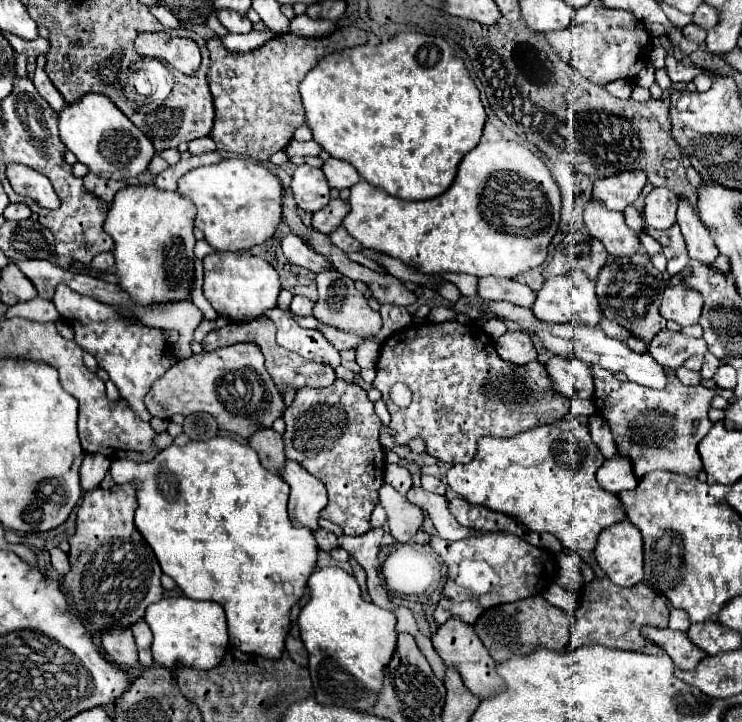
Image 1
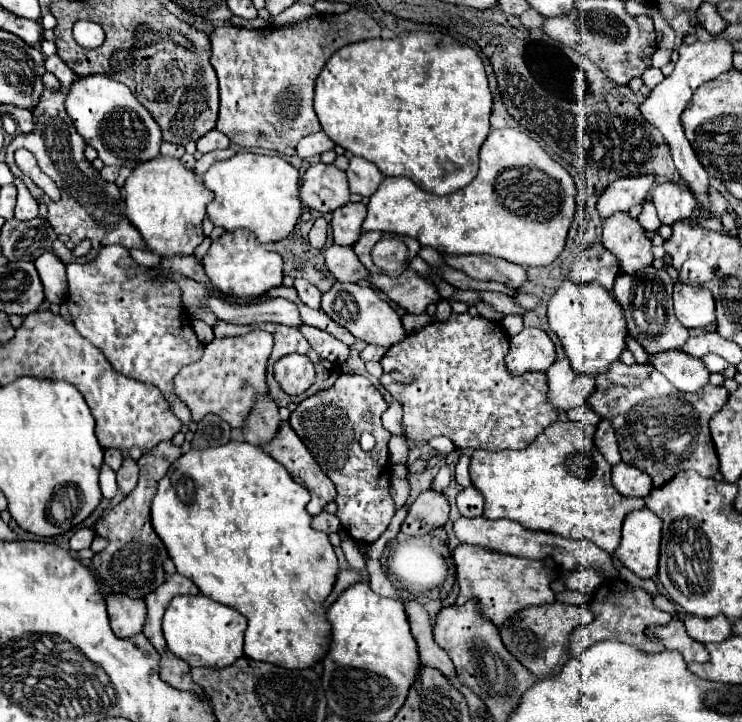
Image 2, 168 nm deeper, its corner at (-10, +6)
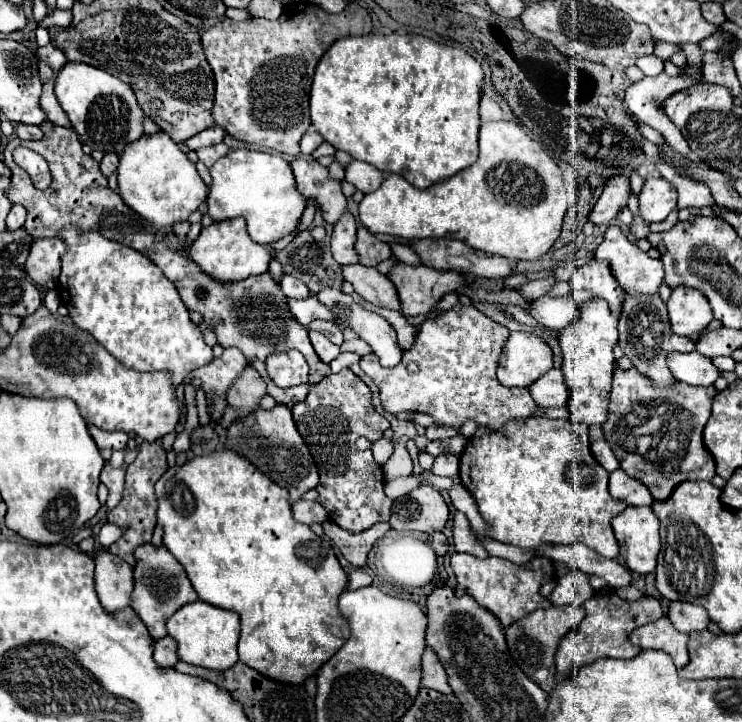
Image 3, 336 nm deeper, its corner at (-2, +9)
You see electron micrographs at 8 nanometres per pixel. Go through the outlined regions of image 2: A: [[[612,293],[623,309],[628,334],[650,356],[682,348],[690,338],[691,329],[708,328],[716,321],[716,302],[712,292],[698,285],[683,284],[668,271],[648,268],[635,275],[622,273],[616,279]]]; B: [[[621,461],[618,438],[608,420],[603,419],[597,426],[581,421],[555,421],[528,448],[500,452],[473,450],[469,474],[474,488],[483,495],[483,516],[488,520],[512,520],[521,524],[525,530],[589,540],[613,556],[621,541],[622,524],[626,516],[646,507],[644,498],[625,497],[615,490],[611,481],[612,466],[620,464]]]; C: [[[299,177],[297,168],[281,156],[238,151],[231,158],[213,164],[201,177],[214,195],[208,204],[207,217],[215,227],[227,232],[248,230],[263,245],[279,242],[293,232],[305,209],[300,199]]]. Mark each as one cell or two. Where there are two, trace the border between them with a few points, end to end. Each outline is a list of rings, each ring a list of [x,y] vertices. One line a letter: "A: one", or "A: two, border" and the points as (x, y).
A: two, border (675, 280), (671, 292), (673, 313), (676, 319), (688, 331)
B: two, border (596, 426), (593, 434), (594, 445), (611, 467)
C: one

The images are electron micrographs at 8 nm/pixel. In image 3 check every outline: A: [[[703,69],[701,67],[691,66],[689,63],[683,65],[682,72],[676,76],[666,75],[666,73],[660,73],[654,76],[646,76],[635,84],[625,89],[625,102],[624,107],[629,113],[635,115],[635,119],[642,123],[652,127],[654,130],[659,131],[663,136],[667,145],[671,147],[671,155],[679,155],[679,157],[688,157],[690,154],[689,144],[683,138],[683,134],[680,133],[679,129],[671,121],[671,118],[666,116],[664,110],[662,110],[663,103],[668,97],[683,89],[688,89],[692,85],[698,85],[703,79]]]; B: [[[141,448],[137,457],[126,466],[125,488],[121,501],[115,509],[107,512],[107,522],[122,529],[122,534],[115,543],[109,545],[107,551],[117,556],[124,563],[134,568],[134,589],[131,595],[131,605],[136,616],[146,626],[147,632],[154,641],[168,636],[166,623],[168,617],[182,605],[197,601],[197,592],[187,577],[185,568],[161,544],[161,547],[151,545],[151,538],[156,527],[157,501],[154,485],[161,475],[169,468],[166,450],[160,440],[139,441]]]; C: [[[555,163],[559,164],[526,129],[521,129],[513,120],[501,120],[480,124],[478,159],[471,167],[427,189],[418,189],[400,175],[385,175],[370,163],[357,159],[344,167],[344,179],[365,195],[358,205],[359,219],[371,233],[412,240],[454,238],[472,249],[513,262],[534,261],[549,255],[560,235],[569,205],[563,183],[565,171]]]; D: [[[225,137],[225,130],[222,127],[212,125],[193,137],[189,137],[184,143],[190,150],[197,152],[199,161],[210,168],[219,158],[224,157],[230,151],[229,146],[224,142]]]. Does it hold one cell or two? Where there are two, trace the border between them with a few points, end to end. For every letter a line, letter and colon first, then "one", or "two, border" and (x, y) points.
A: one
B: two, border (150, 542), (141, 544), (133, 552), (136, 561), (135, 567)
C: two, border (385, 175), (376, 189), (364, 194)
D: two, border (223, 142), (204, 146), (197, 151)

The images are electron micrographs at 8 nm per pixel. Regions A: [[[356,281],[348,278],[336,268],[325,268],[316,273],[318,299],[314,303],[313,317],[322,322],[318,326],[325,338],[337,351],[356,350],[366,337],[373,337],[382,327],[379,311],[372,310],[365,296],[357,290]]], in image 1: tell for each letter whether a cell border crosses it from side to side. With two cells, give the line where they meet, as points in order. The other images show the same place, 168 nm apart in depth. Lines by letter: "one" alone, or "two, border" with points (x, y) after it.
A: two, border (322, 324), (332, 325), (365, 337)

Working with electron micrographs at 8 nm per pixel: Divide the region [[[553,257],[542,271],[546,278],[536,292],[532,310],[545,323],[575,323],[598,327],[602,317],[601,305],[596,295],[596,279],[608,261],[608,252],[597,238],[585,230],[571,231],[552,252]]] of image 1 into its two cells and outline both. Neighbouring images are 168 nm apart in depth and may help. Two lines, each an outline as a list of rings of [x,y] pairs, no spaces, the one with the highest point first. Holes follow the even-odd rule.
[[[585,230],[571,231],[552,252],[553,257],[542,271],[543,277],[560,277],[571,270],[582,270],[596,280],[608,261],[608,252],[597,238]]]
[[[573,269],[560,277],[546,278],[542,288],[535,295],[536,299],[532,303],[532,310],[540,321],[598,327],[602,310],[596,295],[596,281],[587,273],[582,273],[582,270]]]

